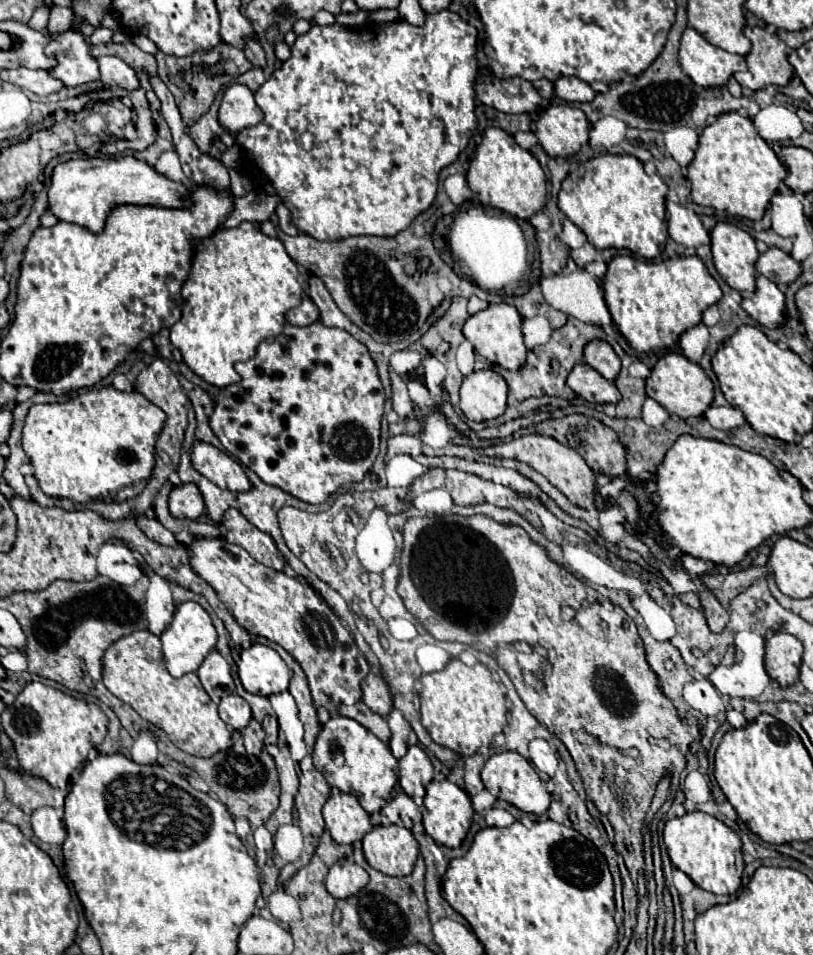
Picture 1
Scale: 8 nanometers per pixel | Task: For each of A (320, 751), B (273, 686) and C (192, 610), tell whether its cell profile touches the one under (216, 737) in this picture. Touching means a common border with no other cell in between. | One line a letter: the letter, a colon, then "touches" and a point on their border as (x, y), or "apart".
A: apart
B: apart
C: touches (166, 666)

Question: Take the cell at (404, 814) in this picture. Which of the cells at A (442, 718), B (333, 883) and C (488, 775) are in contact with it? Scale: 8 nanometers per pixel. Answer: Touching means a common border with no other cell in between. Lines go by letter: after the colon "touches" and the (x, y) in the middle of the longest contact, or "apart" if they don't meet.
A: apart
B: apart
C: apart

